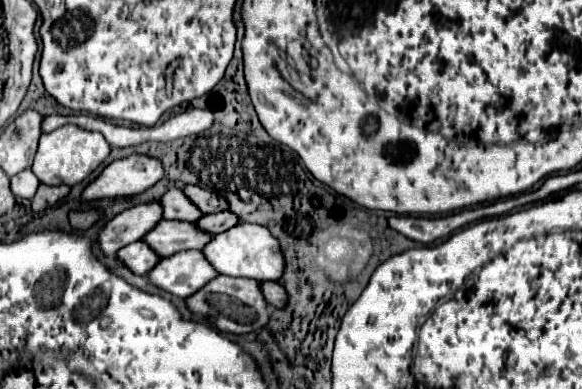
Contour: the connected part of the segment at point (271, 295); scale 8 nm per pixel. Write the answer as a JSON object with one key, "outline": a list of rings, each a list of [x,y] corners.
{"outline":[[[261,283],[261,291],[269,305],[273,307],[285,307],[287,305],[287,291],[281,283]]]}

